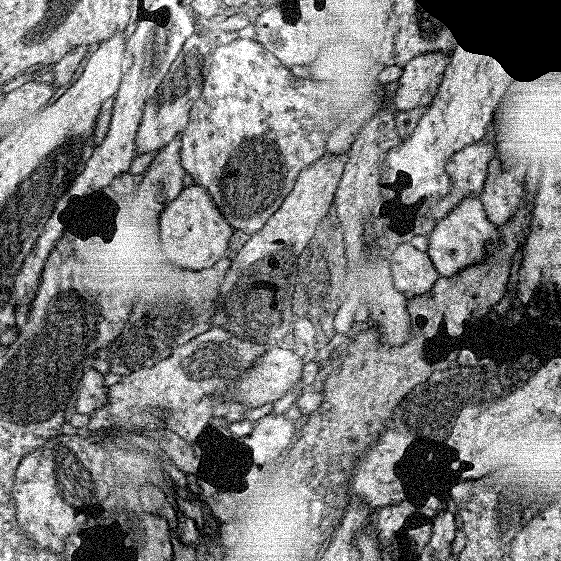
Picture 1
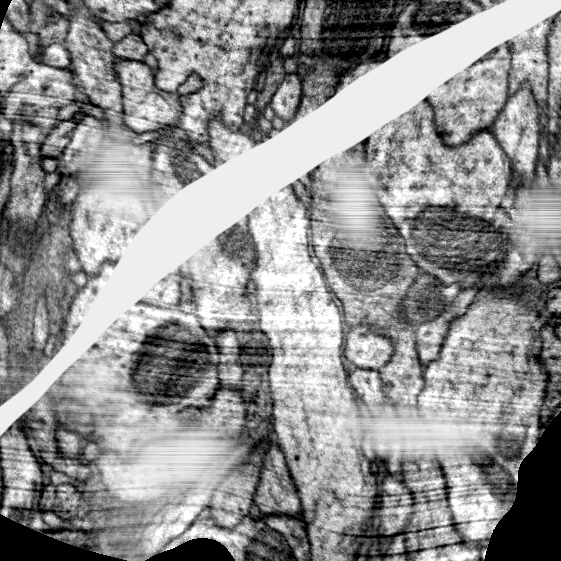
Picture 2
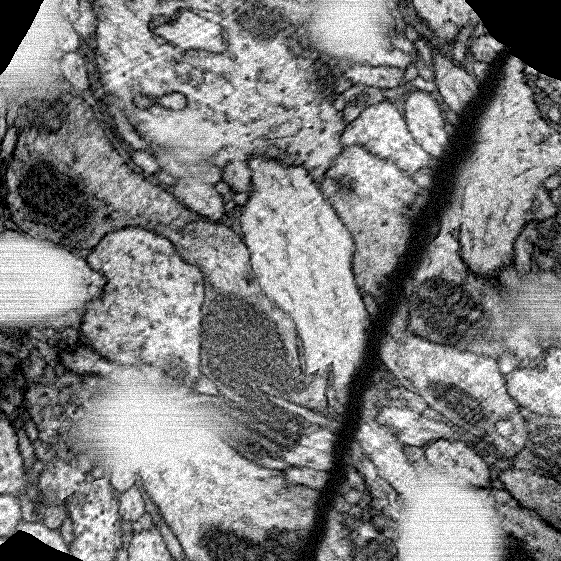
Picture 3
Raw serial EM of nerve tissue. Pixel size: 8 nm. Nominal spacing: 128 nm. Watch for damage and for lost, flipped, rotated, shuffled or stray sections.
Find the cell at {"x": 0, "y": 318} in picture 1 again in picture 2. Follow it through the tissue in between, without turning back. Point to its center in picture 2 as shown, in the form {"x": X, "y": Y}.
{"x": 57, "y": 56}

